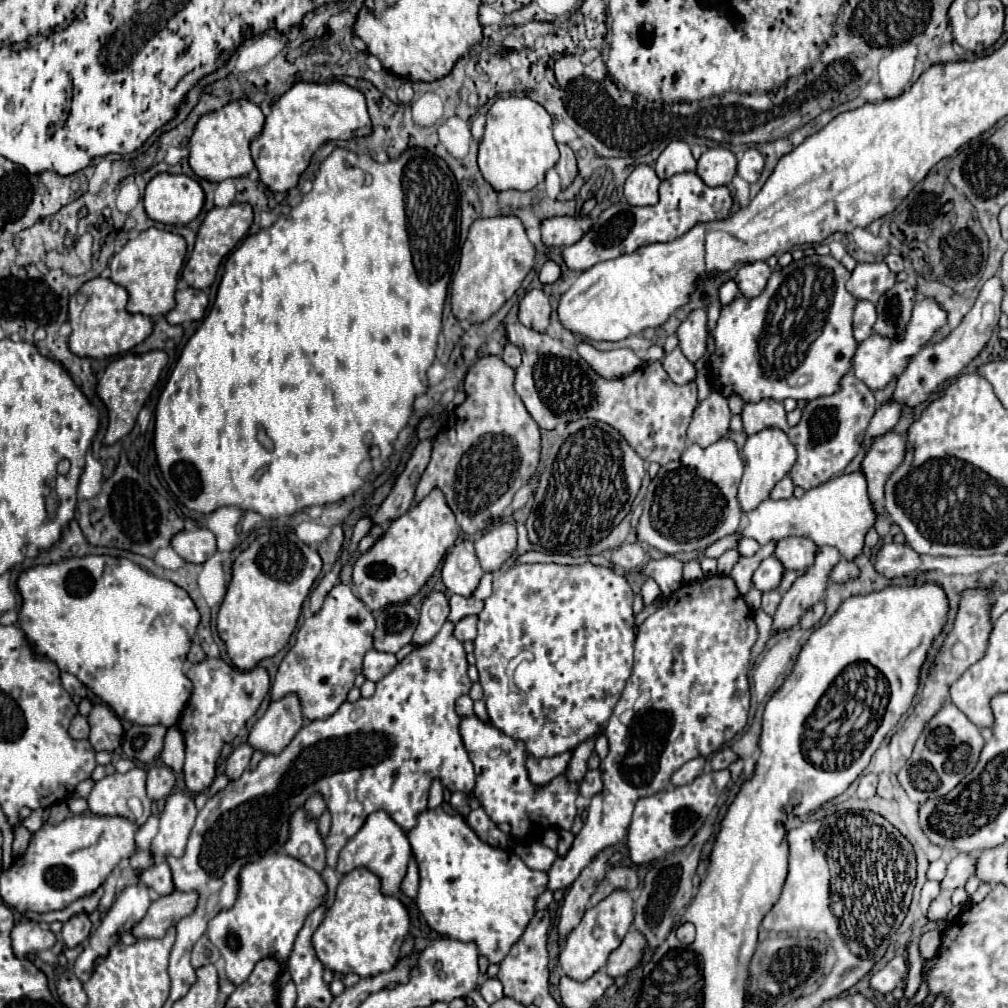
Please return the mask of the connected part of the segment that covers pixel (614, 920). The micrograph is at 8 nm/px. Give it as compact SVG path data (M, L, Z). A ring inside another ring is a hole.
M615 890L611 896L601 900L597 906L589 908L579 922L577 928L573 928L565 940L565 946L559 954L559 964L563 972L577 982L589 980L597 970L601 970L607 964L609 954L619 948L621 938L627 934L629 926L633 922L633 900L625 890Z

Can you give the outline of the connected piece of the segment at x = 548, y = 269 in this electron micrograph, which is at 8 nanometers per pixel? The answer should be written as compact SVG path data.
M548 260L541 268L539 273L539 279L542 284L554 283L561 274L561 270L558 264L552 260Z

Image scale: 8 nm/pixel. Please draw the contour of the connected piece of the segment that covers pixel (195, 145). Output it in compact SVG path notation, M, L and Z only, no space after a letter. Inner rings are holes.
M247 98L231 102L217 112L205 114L197 122L195 132L189 140L189 164L193 172L199 178L209 182L221 182L227 178L247 176L255 168L249 146L261 134L263 124L265 124L265 116L261 108Z

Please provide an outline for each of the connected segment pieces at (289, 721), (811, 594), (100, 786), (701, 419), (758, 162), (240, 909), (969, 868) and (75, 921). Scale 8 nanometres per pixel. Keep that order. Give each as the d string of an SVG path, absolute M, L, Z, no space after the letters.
M289 694L279 702L271 702L265 716L255 722L247 742L263 754L279 754L301 730L303 716L297 696Z
M831 546L819 548L813 566L809 566L805 570L805 574L799 576L795 580L795 584L785 592L785 596L773 616L771 636L799 624L799 620L803 618L803 612L807 612L807 608L815 606L821 600L821 596L827 588L827 582L829 582L827 580L829 572L839 560L841 560L841 556L839 556L837 548L831 548Z
M131 768L125 774L115 772L111 776L105 776L99 782L95 782L95 786L93 786L93 790L87 798L91 814L123 816L123 818L129 818L129 820L137 822L135 814L127 806L129 798L135 796L135 798L141 800L143 810L145 810L143 816L139 818L139 824L143 824L147 820L147 816L151 814L151 800L145 794L145 778L147 778L145 770Z
M711 390L707 400L703 400L693 412L693 420L687 428L687 440L707 448L715 440L721 440L729 434L729 420L731 410L727 400L717 390Z
M749 148L745 150L745 154L741 156L739 164L737 164L737 174L747 180L747 182L757 182L761 170L763 170L763 156L757 148Z
M269 854L259 862L251 862L241 870L239 876L239 898L231 910L217 914L207 928L209 940L217 946L225 960L227 978L239 986L249 978L255 964L263 958L273 958L281 964L281 974L277 978L277 988L281 990L289 980L287 960L293 942L303 928L305 918L325 904L327 884L313 868L305 866L297 858L287 854Z
M975 852L955 856L953 862L947 868L947 874L945 874L943 882L941 882L941 888L943 890L955 890L959 886L965 886L967 878L975 874L975 860L977 860Z
M79 914L73 916L67 924L63 924L61 938L67 948L75 948L89 936L89 932L91 932L91 920L87 918L87 914Z

